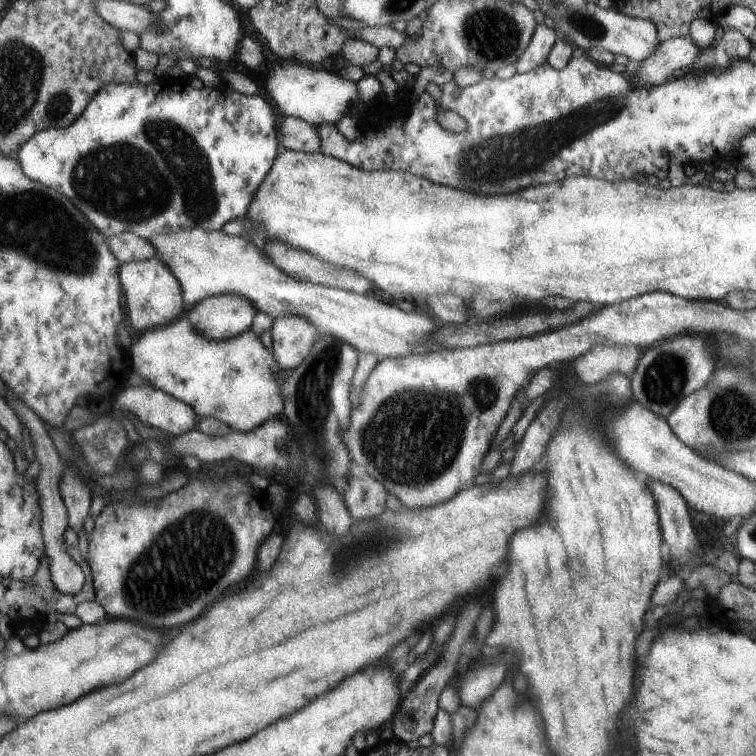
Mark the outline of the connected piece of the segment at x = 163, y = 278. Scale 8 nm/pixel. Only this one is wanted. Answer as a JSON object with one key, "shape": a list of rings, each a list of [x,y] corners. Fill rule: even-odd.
{"shape":[[[157,257],[121,264],[119,266],[121,292],[126,296],[128,320],[134,330],[162,327],[187,311],[178,279]]]}

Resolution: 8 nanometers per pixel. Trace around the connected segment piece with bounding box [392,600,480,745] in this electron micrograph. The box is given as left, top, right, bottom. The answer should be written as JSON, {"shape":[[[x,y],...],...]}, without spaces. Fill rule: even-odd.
{"shape":[[[468,600],[464,612],[460,614],[458,618],[458,624],[456,624],[456,630],[452,634],[452,640],[446,644],[446,650],[444,654],[440,656],[440,662],[436,662],[424,678],[420,678],[414,688],[404,696],[404,700],[398,704],[396,708],[396,714],[392,718],[392,732],[394,732],[393,740],[400,741],[407,745],[412,740],[416,740],[426,734],[430,734],[434,729],[434,718],[437,714],[438,700],[442,691],[445,690],[448,680],[452,678],[452,672],[454,667],[458,666],[460,660],[460,650],[462,650],[462,644],[472,636],[474,632],[474,622],[478,620],[480,616],[480,602],[476,600]]]}

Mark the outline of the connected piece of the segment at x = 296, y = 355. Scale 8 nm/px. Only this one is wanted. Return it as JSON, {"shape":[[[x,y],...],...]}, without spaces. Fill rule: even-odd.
{"shape":[[[284,315],[273,320],[272,354],[282,372],[295,369],[310,354],[319,332],[304,317]]]}

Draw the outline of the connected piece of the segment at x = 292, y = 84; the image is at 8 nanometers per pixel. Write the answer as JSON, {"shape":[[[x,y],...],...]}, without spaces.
{"shape":[[[279,62],[264,78],[266,94],[276,110],[286,117],[298,117],[311,125],[336,124],[345,116],[356,98],[360,98],[356,84],[333,72],[314,70],[300,63]]]}

